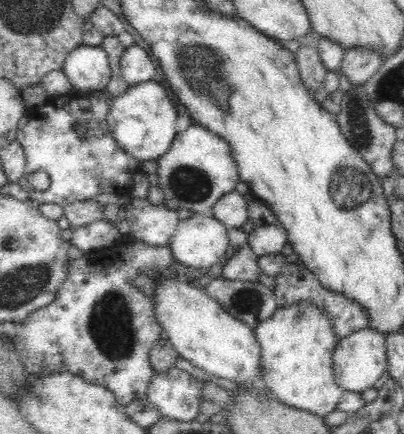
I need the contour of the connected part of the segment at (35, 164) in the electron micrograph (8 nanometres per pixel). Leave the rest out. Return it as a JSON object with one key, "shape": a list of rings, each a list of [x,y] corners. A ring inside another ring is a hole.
{"shape":[[[106,89],[81,94],[69,91],[49,97],[43,105],[32,107],[27,125],[17,132],[17,142],[26,158],[25,174],[20,178],[20,185],[29,195],[28,199],[37,204],[63,206],[93,200],[102,193],[129,195],[133,175],[141,169],[139,161],[123,152],[108,130],[107,116],[113,99]],[[76,121],[88,127],[85,140],[72,131],[71,125]],[[38,171],[44,171],[49,176],[49,187],[45,191],[36,191],[29,183],[29,177]]]}

